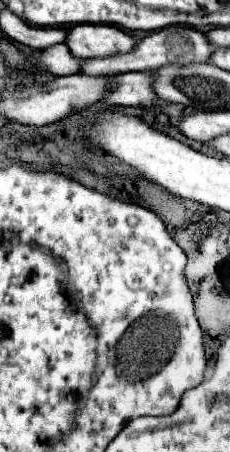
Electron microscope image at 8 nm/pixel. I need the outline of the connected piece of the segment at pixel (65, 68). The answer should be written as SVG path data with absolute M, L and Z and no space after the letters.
M56 44L52 48L42 50L40 60L36 62L36 66L40 70L48 70L56 76L70 76L70 74L78 74L78 64L82 64L82 58L76 58L70 54L70 50L66 48L66 44Z

